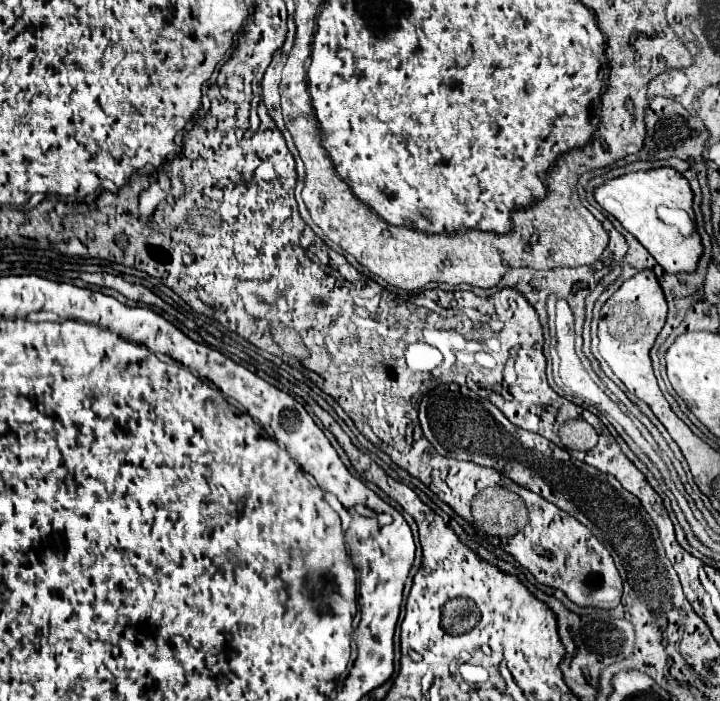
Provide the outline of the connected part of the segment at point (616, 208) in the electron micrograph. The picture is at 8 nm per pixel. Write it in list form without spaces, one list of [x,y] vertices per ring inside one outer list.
[[[650,169],[650,171],[636,171],[636,173],[626,173],[622,177],[610,179],[604,185],[600,185],[594,193],[598,205],[606,209],[610,215],[614,215],[622,227],[632,233],[646,249],[648,253],[664,267],[664,271],[670,273],[690,273],[696,271],[698,259],[704,253],[702,241],[698,233],[692,235],[682,235],[680,229],[672,223],[666,223],[658,215],[658,207],[674,207],[682,209],[694,219],[692,211],[692,199],[694,193],[690,189],[690,183],[674,169]]]

